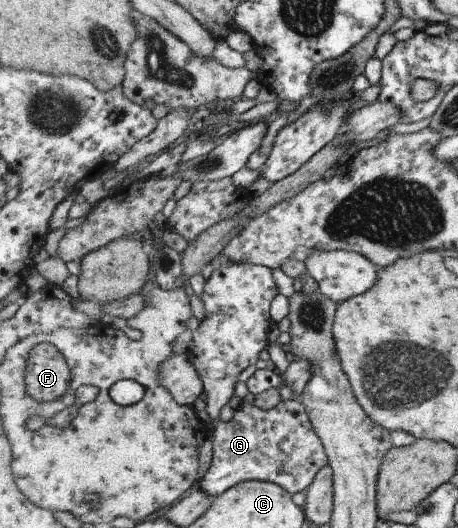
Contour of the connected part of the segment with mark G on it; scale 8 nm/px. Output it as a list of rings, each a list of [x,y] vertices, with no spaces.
[[[298,400],[282,401],[271,410],[241,402],[230,422],[220,421],[213,436],[214,456],[199,488],[213,498],[243,481],[266,481],[284,487],[291,495],[305,493],[319,470],[330,465],[327,452]]]

